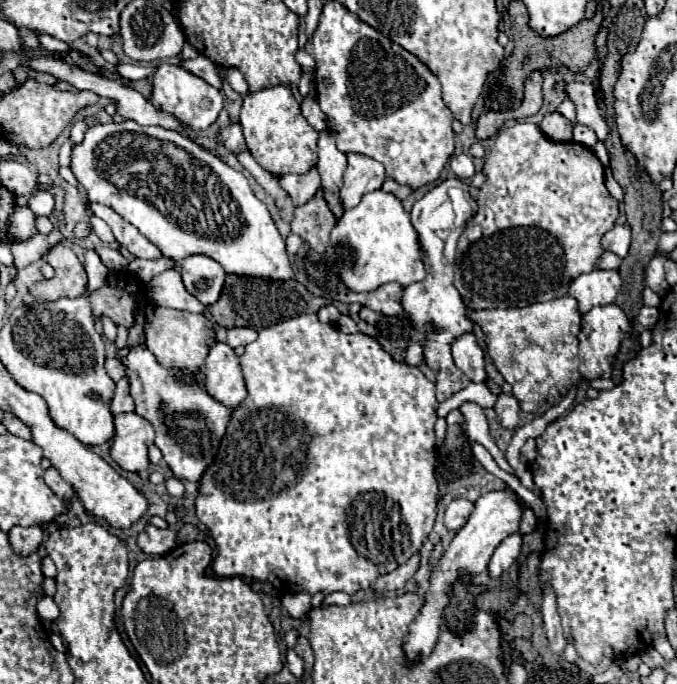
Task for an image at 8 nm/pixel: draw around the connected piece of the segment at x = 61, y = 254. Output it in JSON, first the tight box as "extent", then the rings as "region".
{"extent":[36,243,86,301],"region":[[[56,243],[42,255],[42,259],[50,261],[56,271],[52,279],[36,285],[36,295],[42,301],[56,301],[60,297],[80,297],[84,293],[86,271],[68,245]]]}

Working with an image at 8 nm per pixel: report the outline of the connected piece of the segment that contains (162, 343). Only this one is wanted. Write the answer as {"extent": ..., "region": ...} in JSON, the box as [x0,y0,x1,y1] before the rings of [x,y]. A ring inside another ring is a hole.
{"extent":[144,307,212,375],"region":[[[156,307],[152,317],[148,317],[148,327],[144,329],[146,347],[156,355],[156,359],[166,367],[178,367],[184,375],[198,373],[204,367],[212,337],[212,321],[206,315],[166,307]]]}

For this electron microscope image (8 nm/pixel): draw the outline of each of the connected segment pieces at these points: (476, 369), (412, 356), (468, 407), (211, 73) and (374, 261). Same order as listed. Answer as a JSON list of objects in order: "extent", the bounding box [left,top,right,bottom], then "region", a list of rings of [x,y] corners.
[{"extent":[452,333,486,383],"region":[[[464,333],[452,341],[452,357],[456,367],[474,383],[486,379],[484,371],[484,353],[476,343],[474,333]]]},{"extent":[406,341,424,365],"region":[[[410,341],[408,351],[406,351],[406,363],[408,365],[422,365],[424,363],[424,345],[418,341]]]},{"extent":[460,403,516,477],"region":[[[464,403],[460,407],[460,413],[466,419],[464,421],[464,429],[466,429],[468,439],[484,445],[488,449],[488,453],[494,457],[494,461],[500,465],[500,469],[504,469],[506,473],[510,473],[512,477],[516,477],[516,471],[510,467],[510,463],[506,461],[504,453],[498,449],[498,445],[494,443],[494,439],[488,433],[488,423],[486,423],[486,417],[484,417],[482,407],[476,405],[476,403]]]},{"extent":[184,55,222,89],"region":[[[200,55],[196,59],[186,59],[184,61],[184,69],[194,73],[196,77],[204,79],[206,83],[210,83],[216,89],[220,89],[220,85],[222,85],[220,77],[218,77],[218,71],[216,71],[216,65],[208,57],[204,57],[204,55]]]},{"extent":[326,189,426,293],"region":[[[382,189],[366,193],[360,205],[344,211],[330,233],[326,255],[334,263],[330,265],[332,271],[340,275],[352,291],[360,293],[374,291],[392,281],[408,287],[426,277],[418,233],[410,223],[410,215],[404,211],[402,201],[396,195],[384,193]]]}]

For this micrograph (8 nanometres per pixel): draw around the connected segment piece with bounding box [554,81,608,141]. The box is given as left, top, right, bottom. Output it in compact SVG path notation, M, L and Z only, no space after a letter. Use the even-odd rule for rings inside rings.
M560 81L554 85L558 91L566 93L566 97L576 105L576 123L590 127L600 141L608 135L608 125L600 115L600 109L596 105L594 87L590 83L578 83L578 81Z

